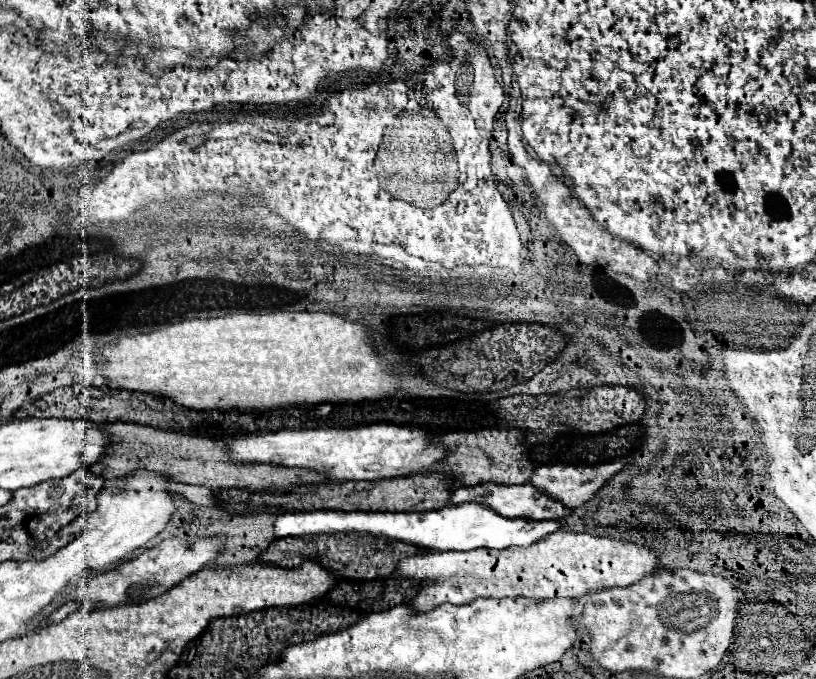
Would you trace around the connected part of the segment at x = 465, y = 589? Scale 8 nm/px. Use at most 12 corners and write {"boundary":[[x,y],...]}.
{"boundary":[[562,530],[530,548],[410,556],[414,610],[580,598],[660,570],[652,548]]}

